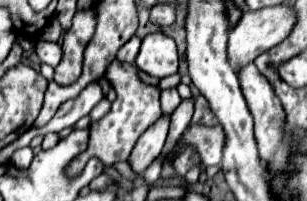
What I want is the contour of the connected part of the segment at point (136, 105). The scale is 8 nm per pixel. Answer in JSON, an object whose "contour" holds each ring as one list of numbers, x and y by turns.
{"contour":[[114,60,106,70,106,78,110,80,118,98,112,102,112,110,102,120,98,120,90,126,90,142,88,142,88,150,86,150,86,154,90,158,94,156,94,158,102,160,104,166,112,166,114,162,128,160,136,140,162,116,160,88,142,82,138,72,140,70,134,64,126,64,120,60]]}

